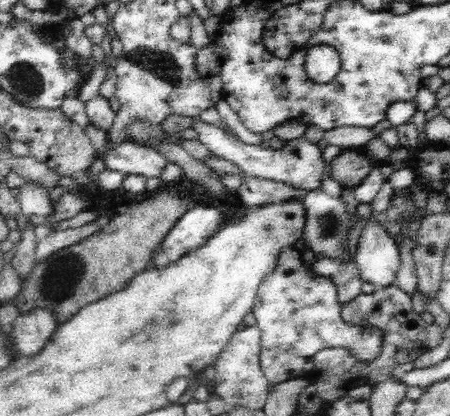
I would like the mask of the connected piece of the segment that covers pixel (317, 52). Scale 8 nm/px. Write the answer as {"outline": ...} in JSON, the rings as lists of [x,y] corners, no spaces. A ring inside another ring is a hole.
{"outline":[[[312,46],[306,52],[305,69],[308,78],[316,84],[328,84],[338,74],[341,60],[333,46]]]}

